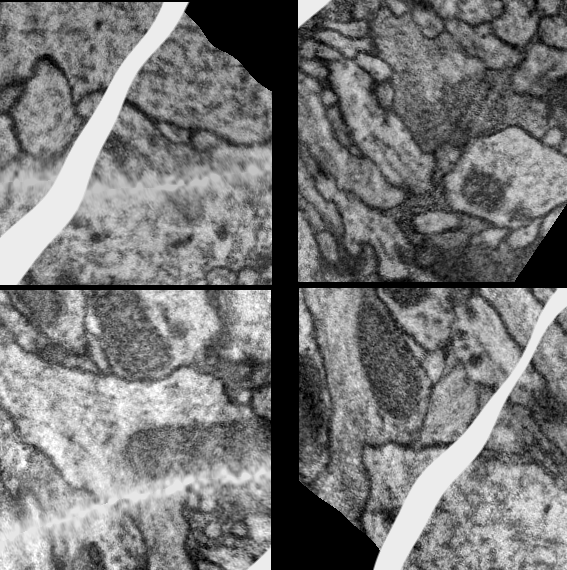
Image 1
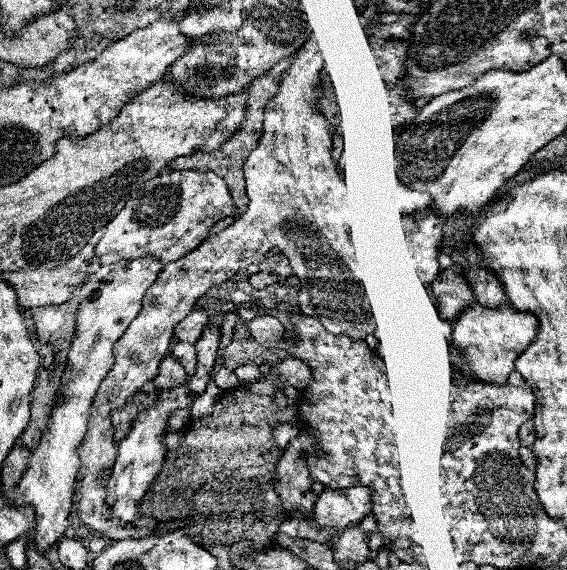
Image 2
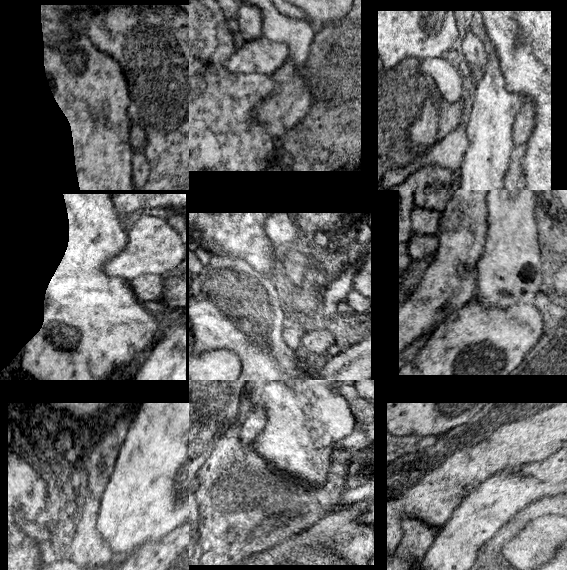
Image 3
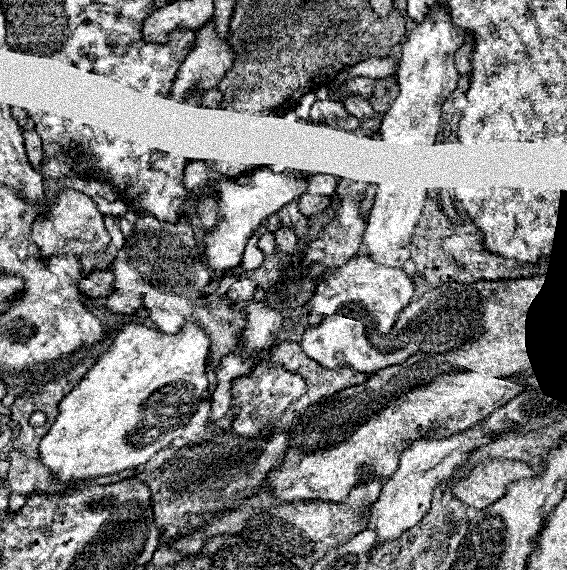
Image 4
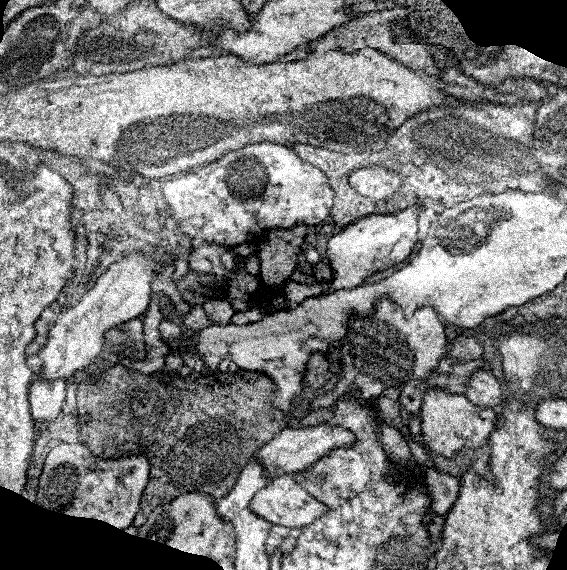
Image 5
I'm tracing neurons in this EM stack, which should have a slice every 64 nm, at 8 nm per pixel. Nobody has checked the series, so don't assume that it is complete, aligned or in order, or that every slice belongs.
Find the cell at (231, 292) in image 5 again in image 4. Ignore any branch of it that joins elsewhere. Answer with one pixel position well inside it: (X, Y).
(291, 218)

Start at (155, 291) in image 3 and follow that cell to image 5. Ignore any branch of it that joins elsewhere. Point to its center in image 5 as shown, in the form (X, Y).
(483, 387)

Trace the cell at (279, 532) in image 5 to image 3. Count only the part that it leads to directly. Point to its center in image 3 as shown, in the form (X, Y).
(250, 15)

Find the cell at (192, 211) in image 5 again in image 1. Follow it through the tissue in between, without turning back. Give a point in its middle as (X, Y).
(103, 551)

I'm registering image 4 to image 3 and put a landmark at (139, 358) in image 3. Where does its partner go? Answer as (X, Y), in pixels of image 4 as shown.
(92, 359)

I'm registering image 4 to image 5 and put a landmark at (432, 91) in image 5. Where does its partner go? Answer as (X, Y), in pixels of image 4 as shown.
(261, 497)

